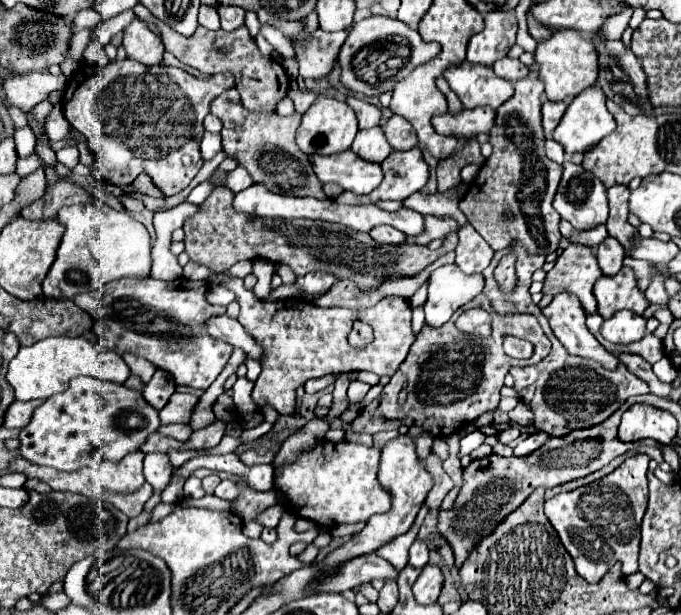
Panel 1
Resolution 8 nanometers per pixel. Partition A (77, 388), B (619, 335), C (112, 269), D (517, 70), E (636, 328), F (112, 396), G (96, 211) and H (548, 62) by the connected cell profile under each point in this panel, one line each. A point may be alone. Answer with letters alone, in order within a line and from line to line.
A F
B E
C G
D
H

